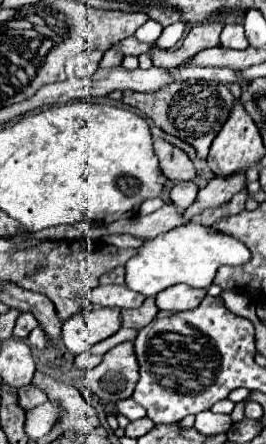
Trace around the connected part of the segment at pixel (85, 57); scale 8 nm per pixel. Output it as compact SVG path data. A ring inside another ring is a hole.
M84 51L76 57L76 65L74 65L74 75L76 77L86 77L92 75L98 69L98 63L102 59L100 51Z

